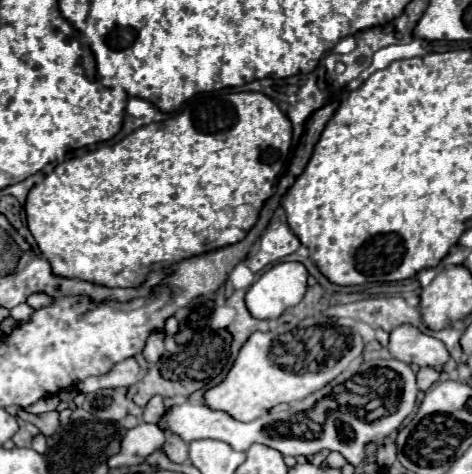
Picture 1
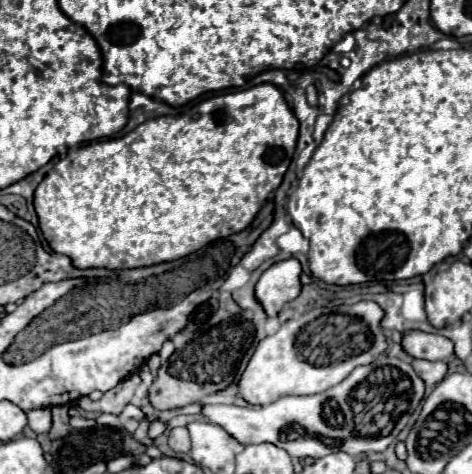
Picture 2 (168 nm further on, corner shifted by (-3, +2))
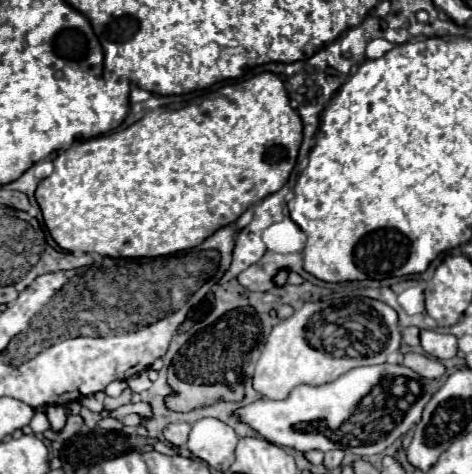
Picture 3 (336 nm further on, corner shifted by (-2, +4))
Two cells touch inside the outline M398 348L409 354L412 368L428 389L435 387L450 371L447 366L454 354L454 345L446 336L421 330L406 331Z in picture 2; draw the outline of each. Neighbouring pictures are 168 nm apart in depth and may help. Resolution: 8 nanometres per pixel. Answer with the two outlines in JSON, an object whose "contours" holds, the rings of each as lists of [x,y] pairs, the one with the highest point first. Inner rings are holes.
{"contours":[[[[421,330],[402,333],[398,348],[403,348],[409,360],[423,359],[429,361],[451,362],[454,354],[453,341],[437,333],[430,334]]],[[[412,359],[411,363],[415,373],[419,375],[428,389],[435,387],[450,371],[450,368],[447,368],[450,364],[446,361]]]]}

